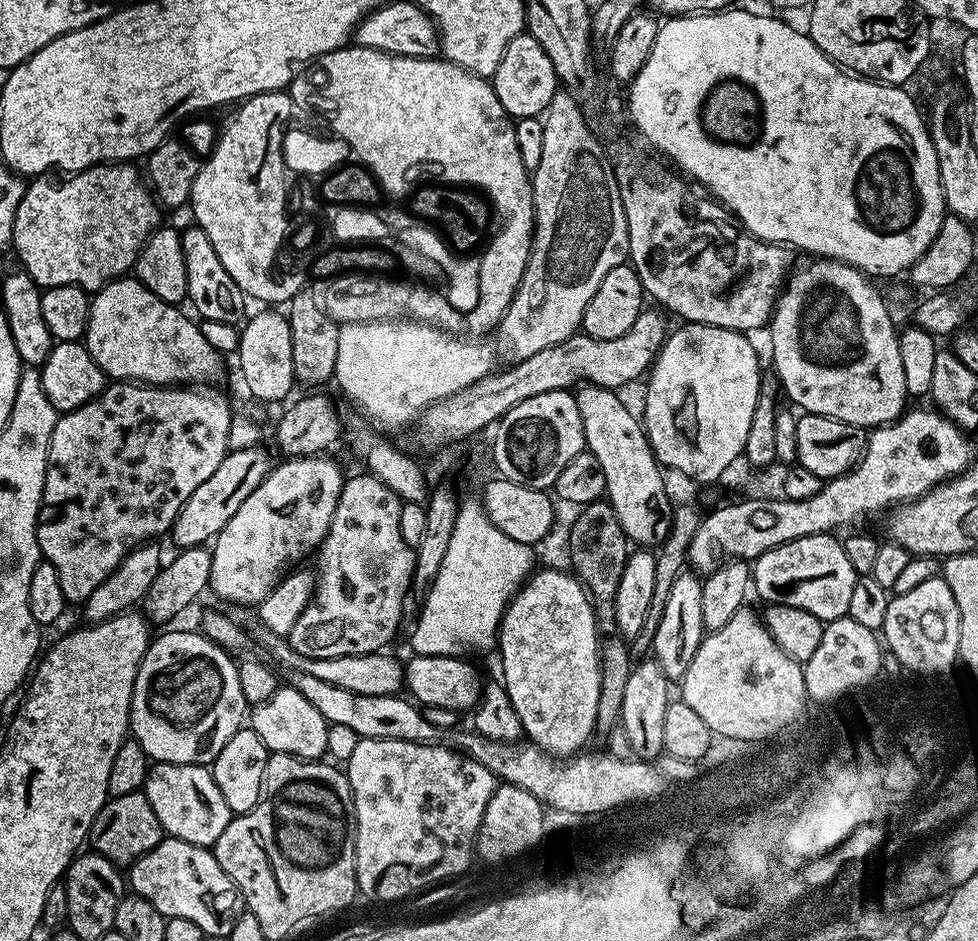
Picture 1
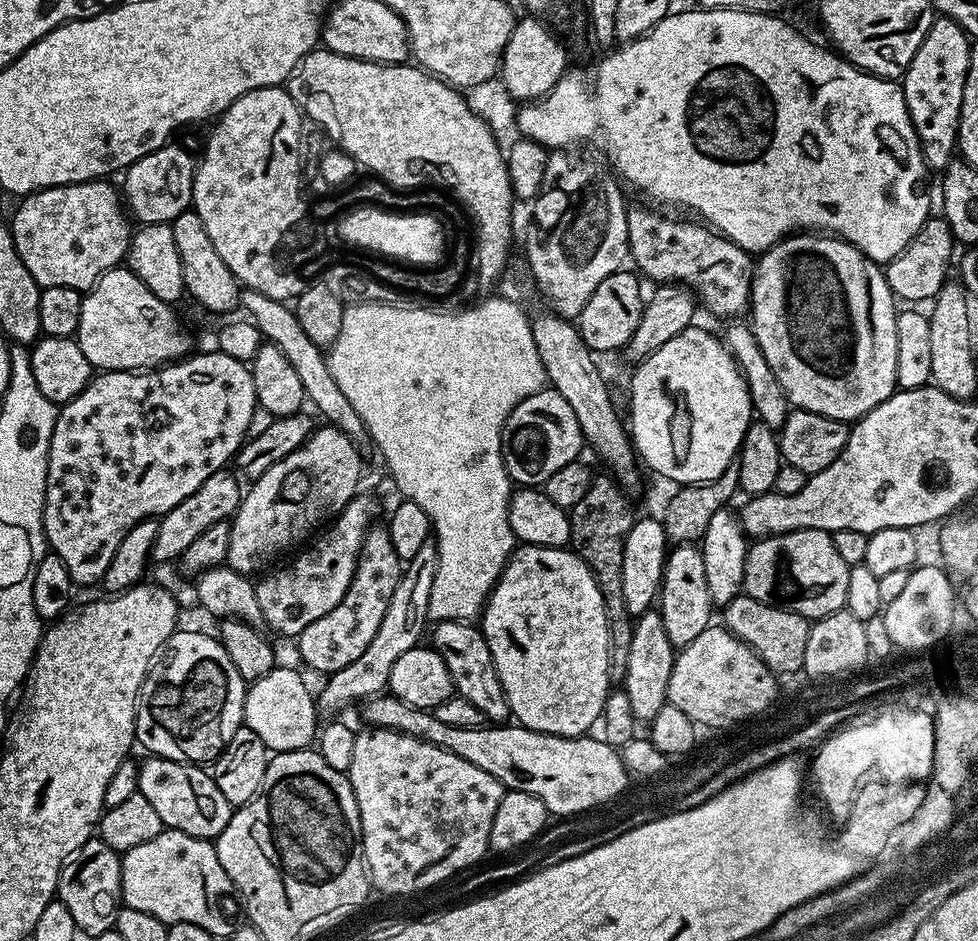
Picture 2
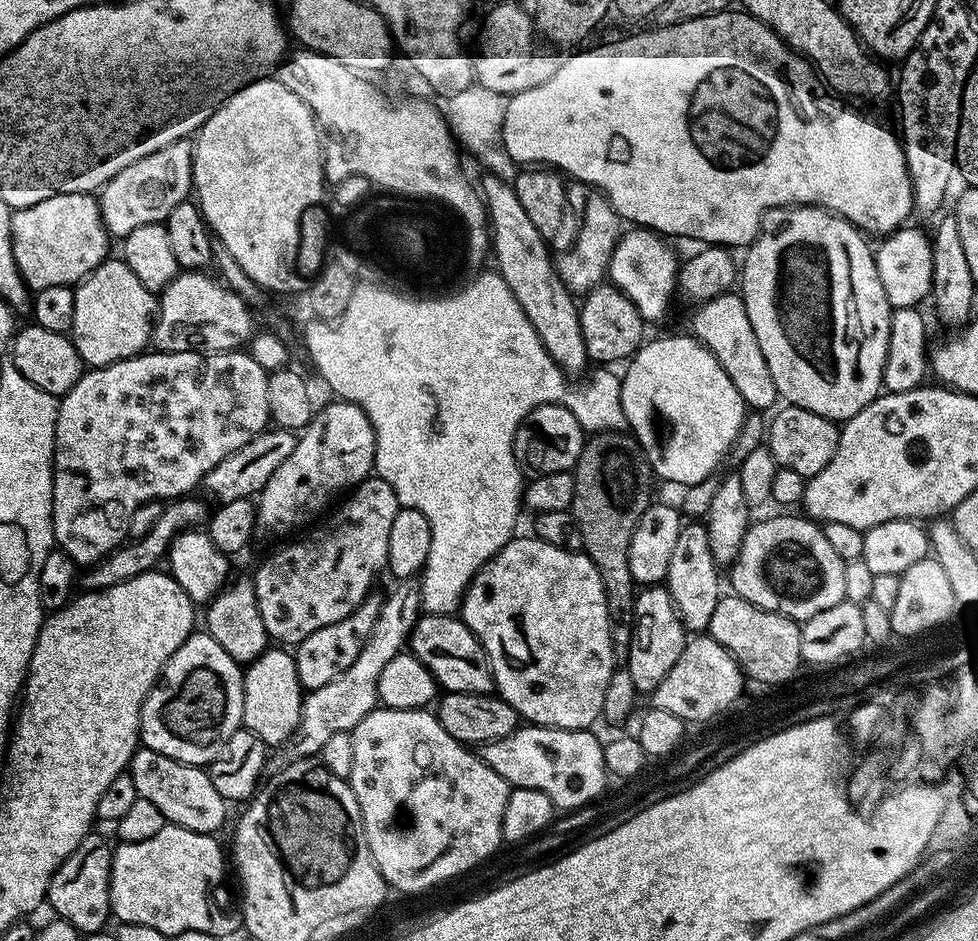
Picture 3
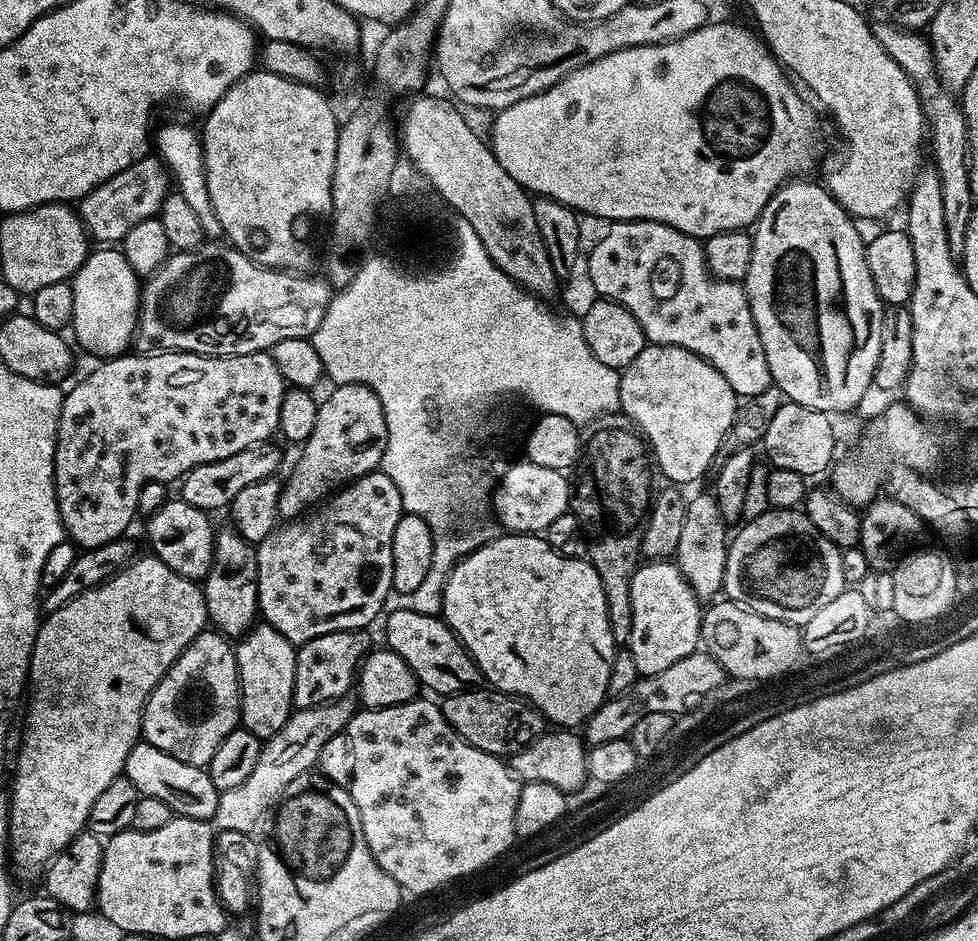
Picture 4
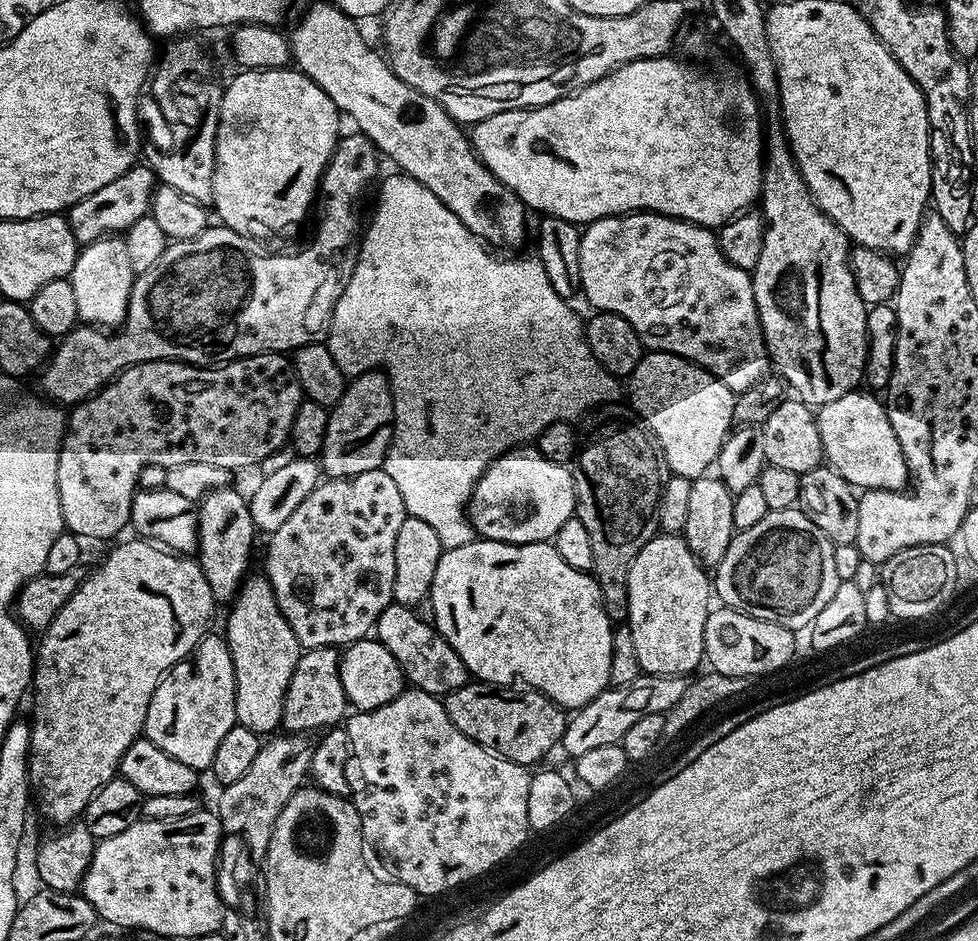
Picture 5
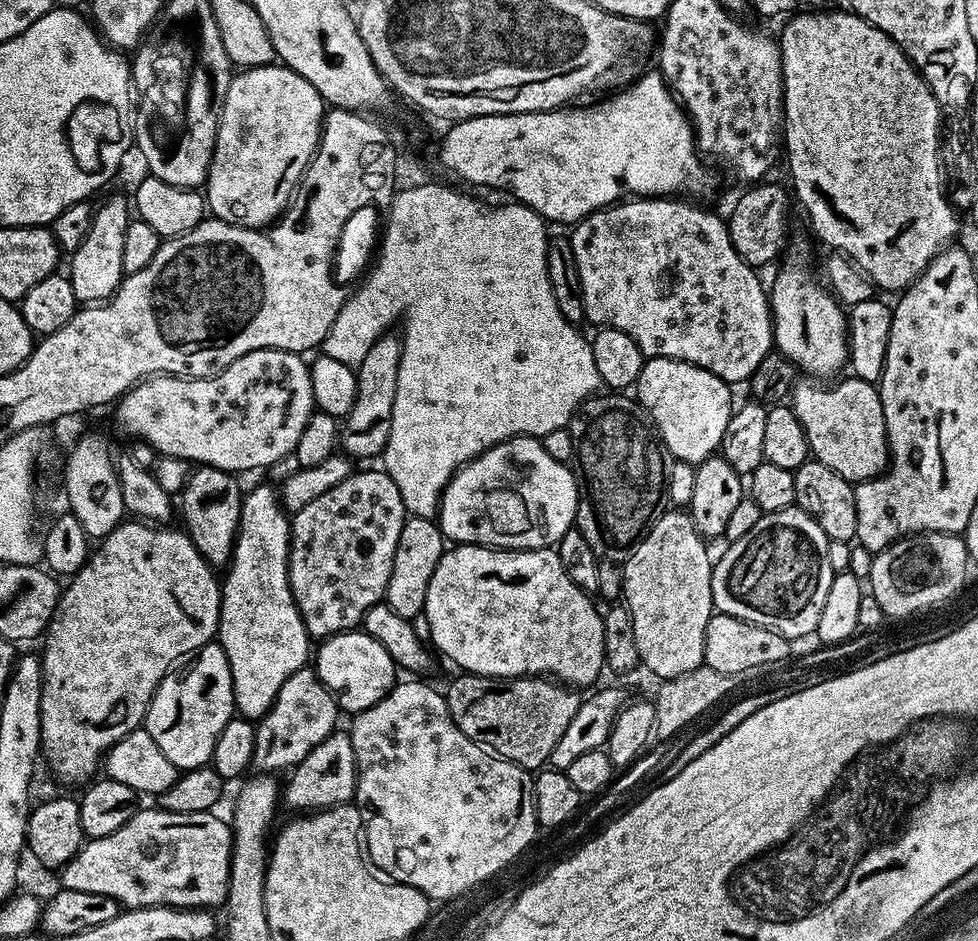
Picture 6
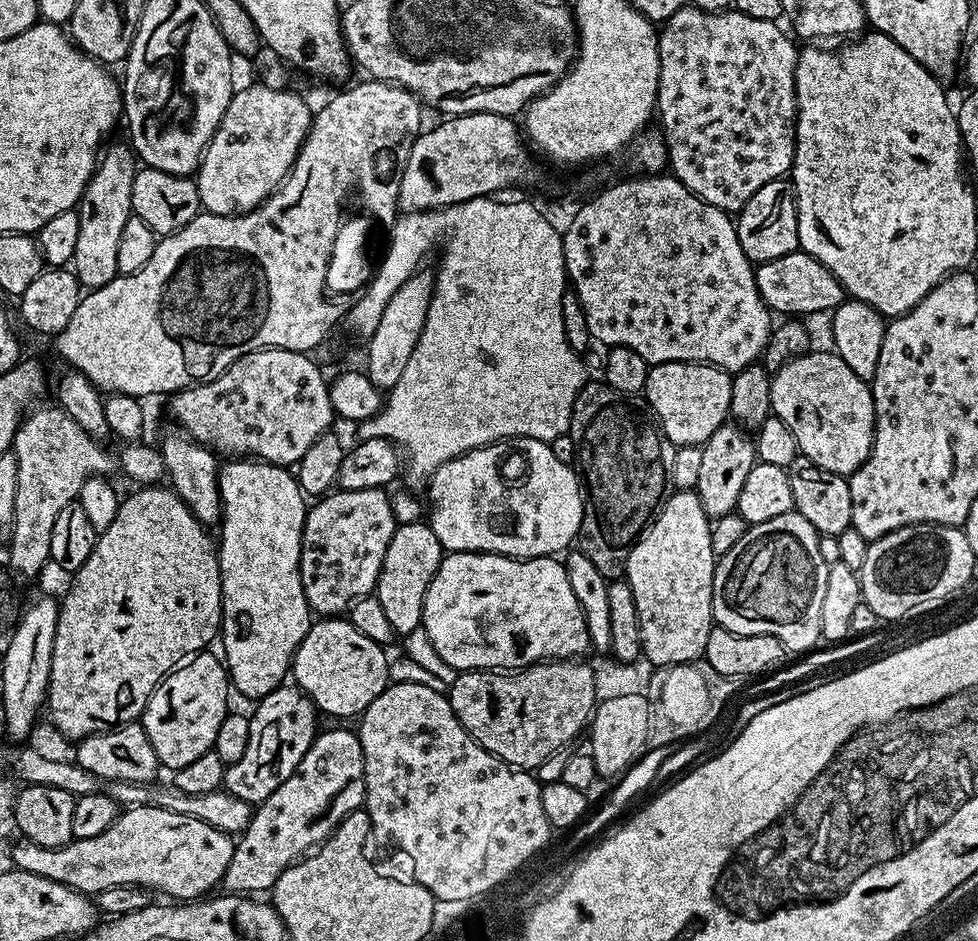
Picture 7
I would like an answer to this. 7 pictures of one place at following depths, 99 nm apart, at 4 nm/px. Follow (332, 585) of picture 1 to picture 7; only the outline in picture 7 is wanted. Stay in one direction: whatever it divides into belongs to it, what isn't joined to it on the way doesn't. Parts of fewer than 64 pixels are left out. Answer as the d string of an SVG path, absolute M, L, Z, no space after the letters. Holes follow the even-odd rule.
M285 682L280 687L270 690L255 705L256 713L250 716L250 742L246 742L246 754L238 762L227 765L226 772L232 776L256 776L257 801L270 798L286 778L302 762L306 750L310 750L316 741L318 727L316 716L318 709L309 696L295 683Z

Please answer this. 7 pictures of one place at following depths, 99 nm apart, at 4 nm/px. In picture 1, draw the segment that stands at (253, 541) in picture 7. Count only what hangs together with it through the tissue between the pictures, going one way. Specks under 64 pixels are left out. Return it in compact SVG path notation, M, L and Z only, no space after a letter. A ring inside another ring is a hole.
M291 686L277 687L273 696L255 705L250 712L250 727L258 734L258 738L262 738L269 753L281 752L300 756L303 760L319 760L327 753L328 725L322 714L318 714L318 710Z

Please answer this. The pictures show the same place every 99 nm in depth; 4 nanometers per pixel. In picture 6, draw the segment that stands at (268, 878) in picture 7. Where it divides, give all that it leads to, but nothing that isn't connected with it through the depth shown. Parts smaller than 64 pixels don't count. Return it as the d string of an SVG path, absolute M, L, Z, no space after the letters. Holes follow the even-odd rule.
M337 730L322 743L314 746L306 758L302 758L287 777L288 785L282 788L282 800L296 810L323 810L347 804L356 795L356 755L352 737L347 731Z

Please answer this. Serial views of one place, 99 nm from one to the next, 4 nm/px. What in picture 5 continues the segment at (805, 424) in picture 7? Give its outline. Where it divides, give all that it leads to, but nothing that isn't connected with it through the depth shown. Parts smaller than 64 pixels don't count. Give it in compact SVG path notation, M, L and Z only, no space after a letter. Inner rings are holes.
M857 390L842 394L842 398L834 398L834 402L819 405L816 412L818 434L822 434L822 450L827 467L833 468L846 482L850 482L857 490L890 490L898 492L907 489L910 484L910 469L902 454L902 446L894 434L894 426L890 426L888 410L883 399L868 390Z

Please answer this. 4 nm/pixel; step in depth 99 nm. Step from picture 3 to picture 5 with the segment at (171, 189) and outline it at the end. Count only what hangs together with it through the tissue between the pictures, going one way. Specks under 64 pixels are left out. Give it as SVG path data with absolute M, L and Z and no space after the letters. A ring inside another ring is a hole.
M134 166L126 170L126 174L114 178L114 182L106 182L102 190L94 190L94 194L82 198L66 213L68 225L77 245L93 244L109 234L127 232L130 226L134 226L134 222L138 222L138 218L149 215L152 207L152 191L156 187L158 181L151 168Z

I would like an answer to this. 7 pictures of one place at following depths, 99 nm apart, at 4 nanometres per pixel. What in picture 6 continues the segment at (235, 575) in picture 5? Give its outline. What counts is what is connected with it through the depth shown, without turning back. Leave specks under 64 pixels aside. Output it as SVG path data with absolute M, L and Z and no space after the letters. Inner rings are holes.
M201 464L189 471L188 481L178 493L178 516L184 519L183 527L194 542L198 554L202 554L202 558L216 570L227 565L236 545L244 501L244 492L236 480L239 479L231 472Z

